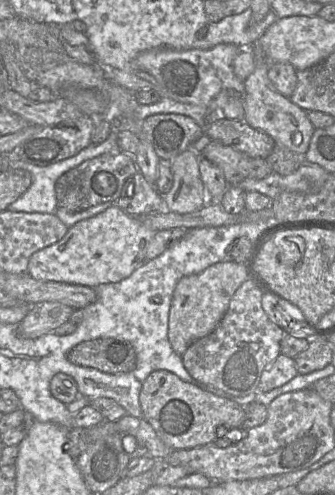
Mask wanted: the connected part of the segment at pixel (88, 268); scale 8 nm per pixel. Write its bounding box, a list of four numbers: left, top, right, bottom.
[28,207,156,288]

